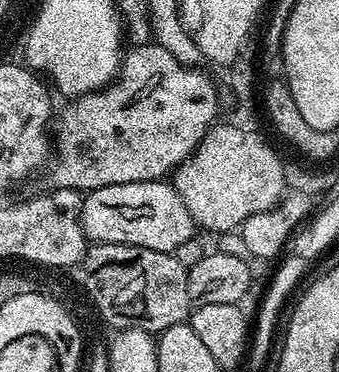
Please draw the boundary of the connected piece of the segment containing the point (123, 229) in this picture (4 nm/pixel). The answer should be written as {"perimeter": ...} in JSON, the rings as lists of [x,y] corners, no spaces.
{"perimeter":[[[160,179],[103,185],[88,192],[81,200],[81,228],[94,244],[126,243],[170,253],[195,235],[195,224],[187,205],[183,205],[183,197],[172,182]]]}

